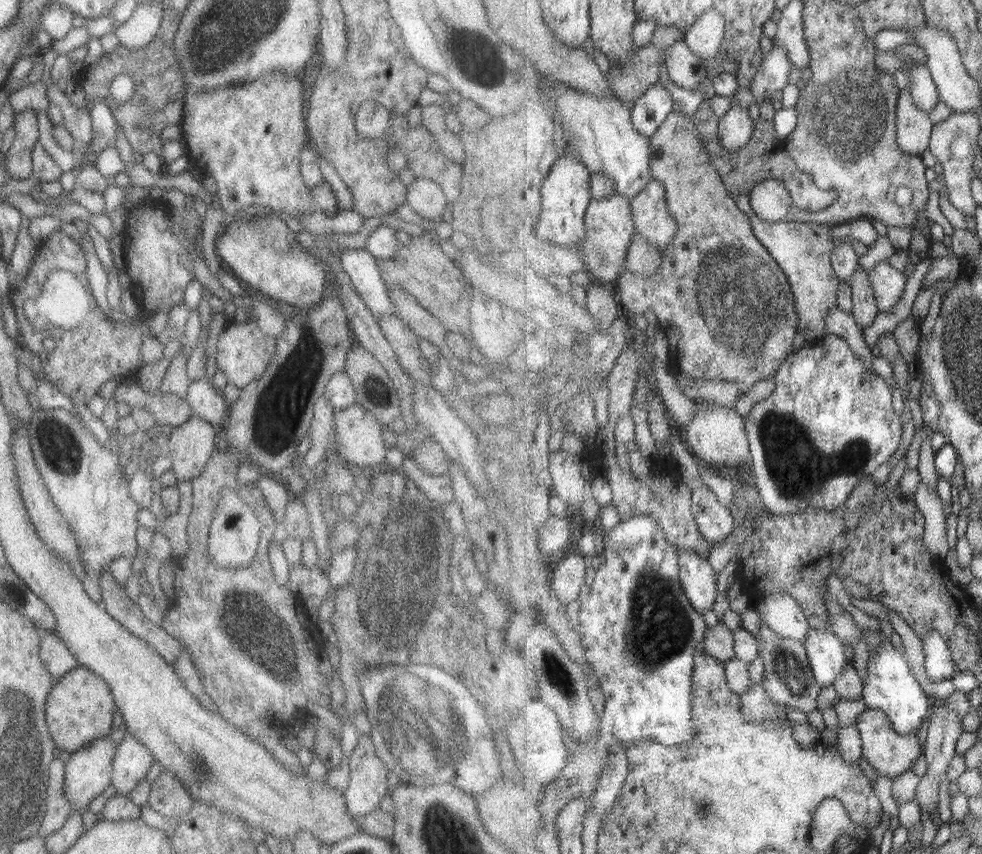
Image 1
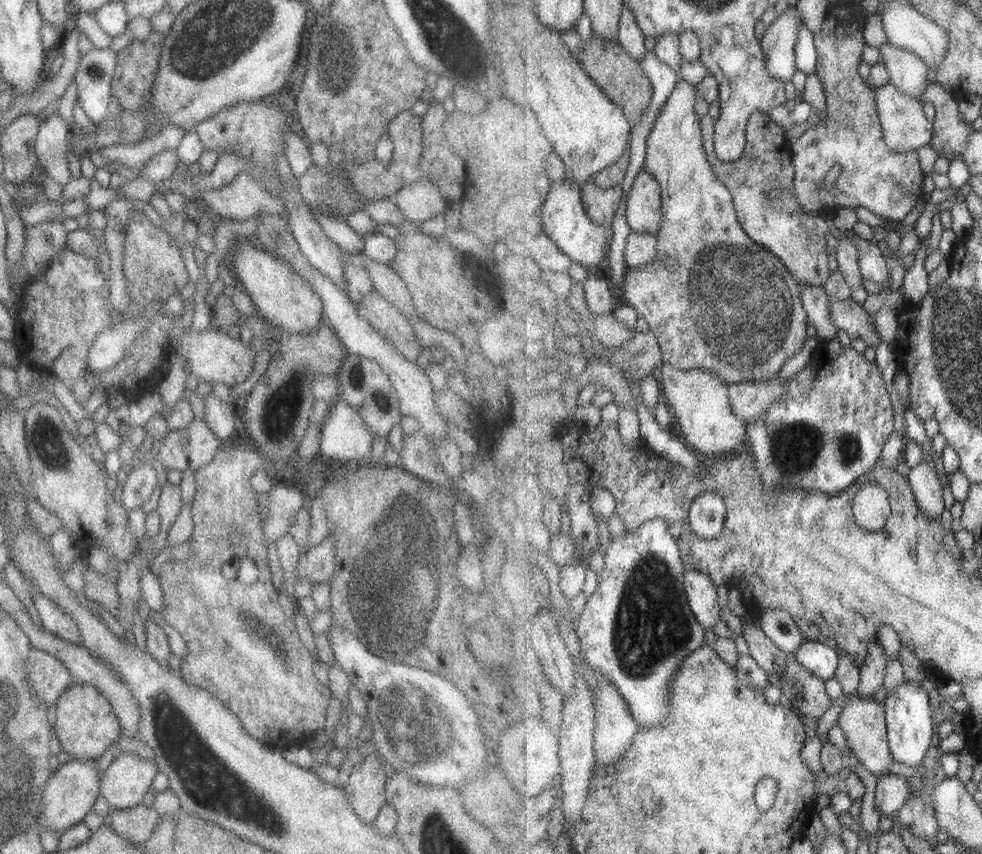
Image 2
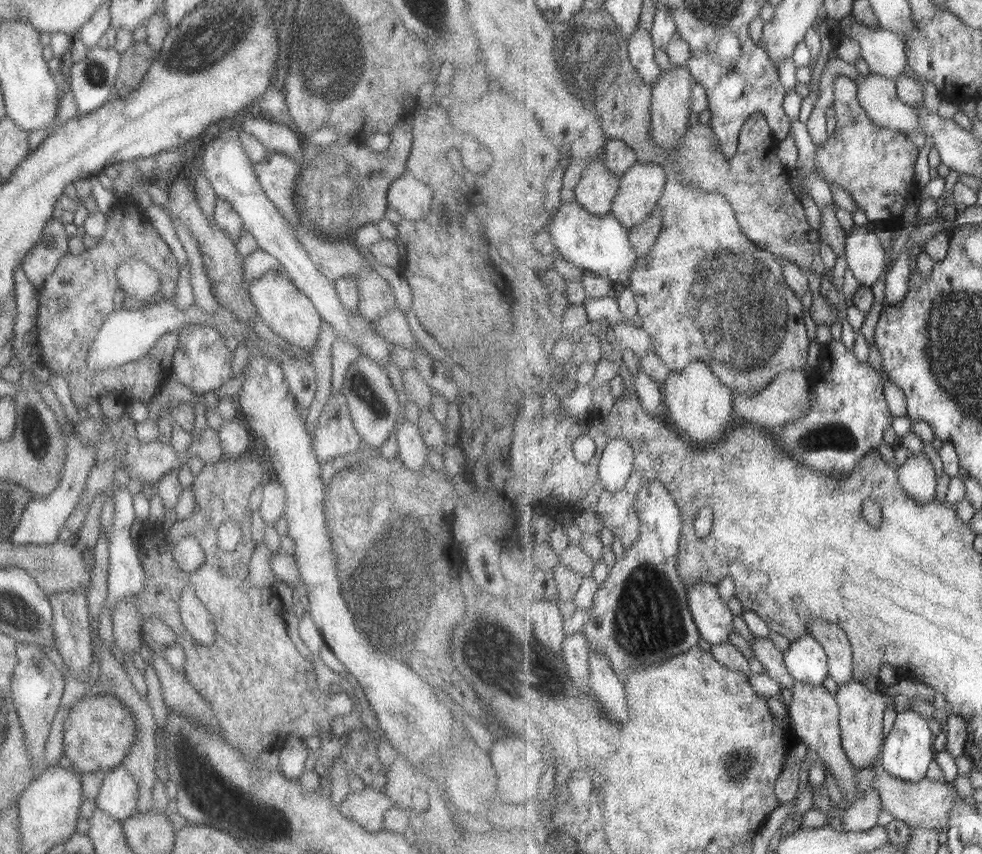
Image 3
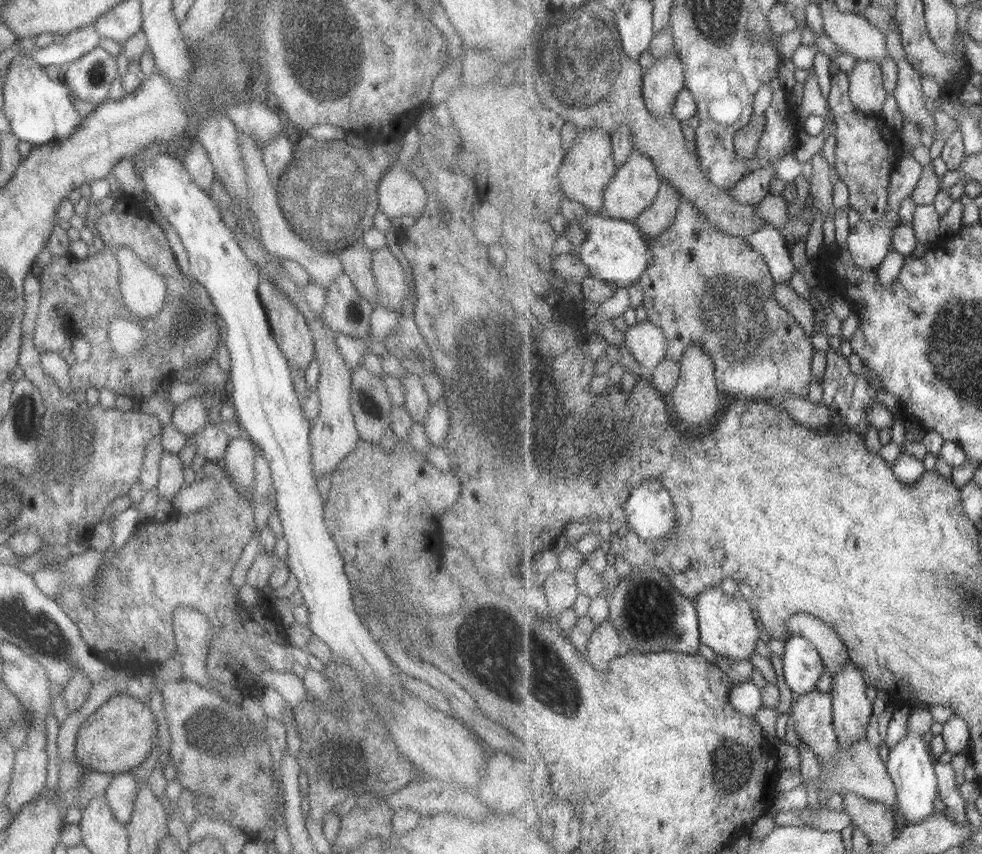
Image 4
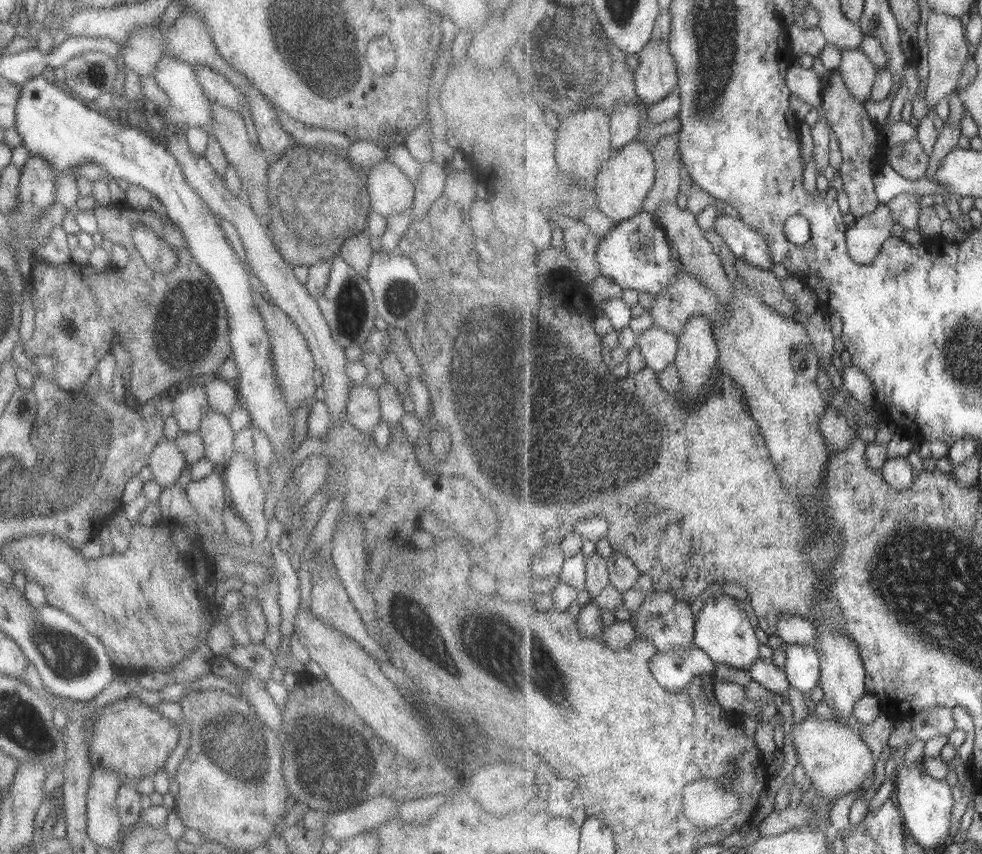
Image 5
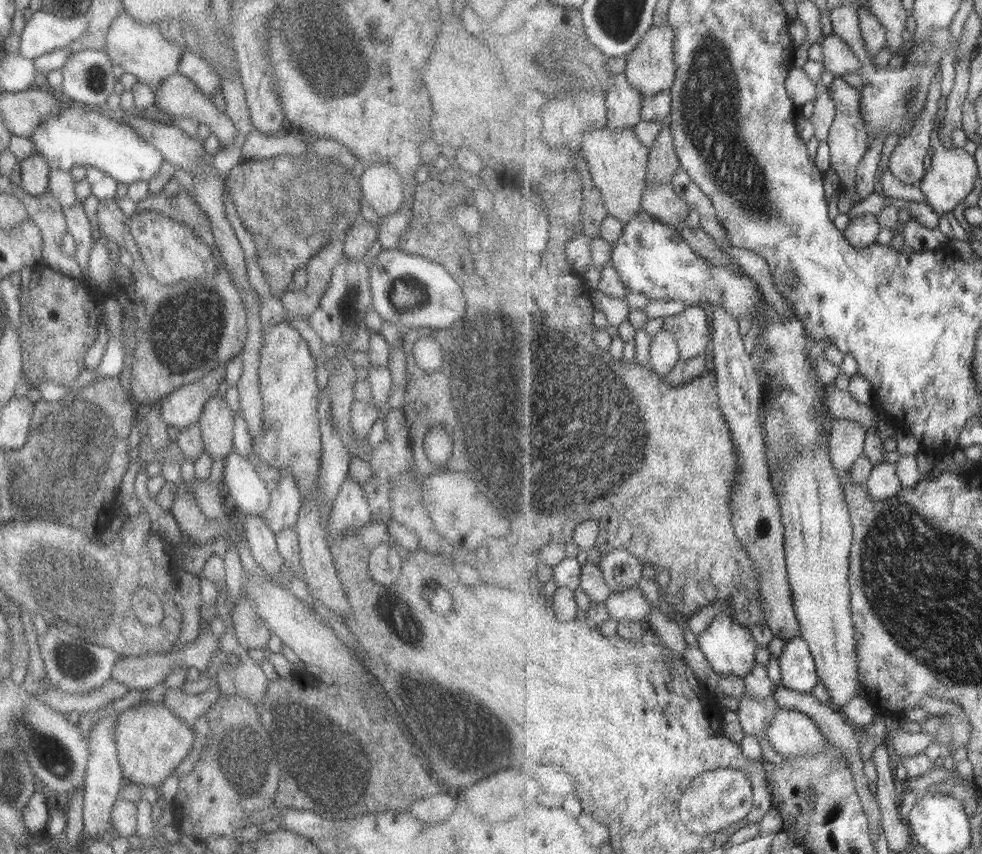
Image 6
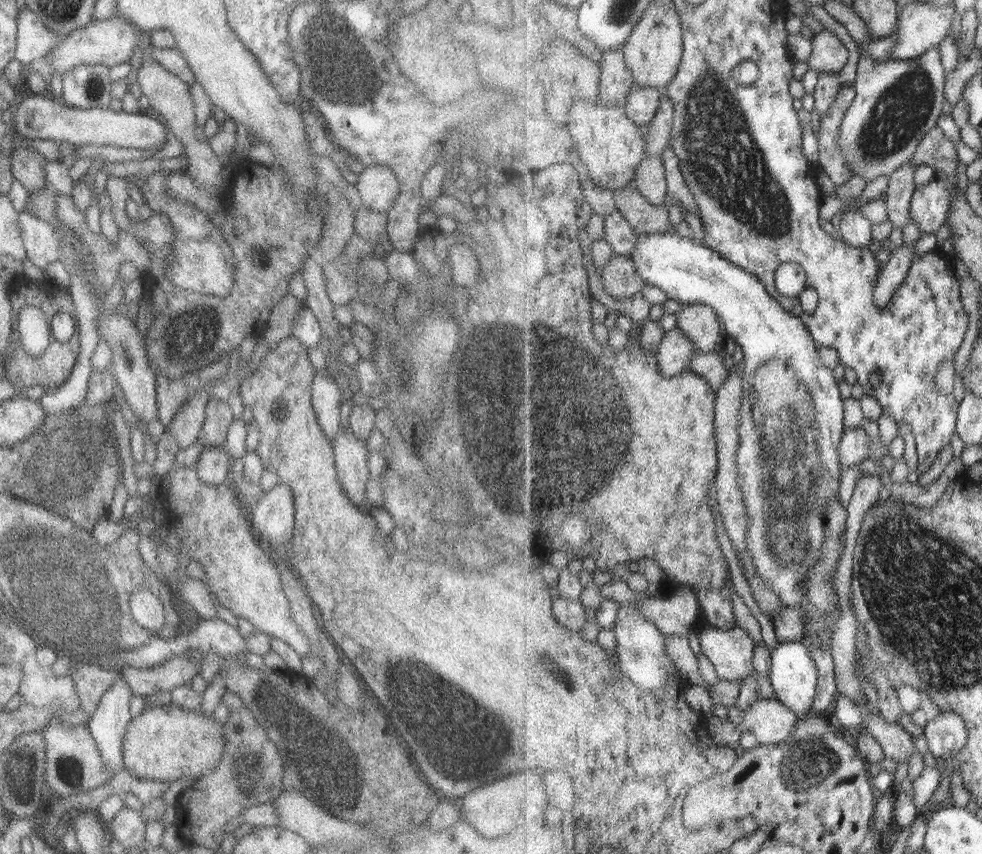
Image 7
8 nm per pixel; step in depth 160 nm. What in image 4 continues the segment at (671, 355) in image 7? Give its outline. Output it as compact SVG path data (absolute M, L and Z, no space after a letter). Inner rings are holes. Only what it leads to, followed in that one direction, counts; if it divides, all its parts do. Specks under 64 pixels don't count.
M639 322L625 331L626 345L636 360L651 370L657 369L668 356L665 332L649 322Z

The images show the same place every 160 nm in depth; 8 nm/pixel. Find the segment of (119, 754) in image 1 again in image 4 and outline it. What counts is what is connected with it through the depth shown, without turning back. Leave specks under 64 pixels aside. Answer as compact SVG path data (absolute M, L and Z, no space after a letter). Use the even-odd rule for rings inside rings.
M131 772L112 775L104 790L104 797L112 812L113 818L124 825L133 810L137 782Z

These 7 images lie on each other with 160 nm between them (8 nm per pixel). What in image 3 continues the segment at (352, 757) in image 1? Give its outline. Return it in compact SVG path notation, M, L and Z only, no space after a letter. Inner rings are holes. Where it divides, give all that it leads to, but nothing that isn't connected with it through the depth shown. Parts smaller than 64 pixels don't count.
M364 787L361 791L349 791L338 805L343 818L348 818L363 830L373 833L382 829L382 816L393 806L383 791Z

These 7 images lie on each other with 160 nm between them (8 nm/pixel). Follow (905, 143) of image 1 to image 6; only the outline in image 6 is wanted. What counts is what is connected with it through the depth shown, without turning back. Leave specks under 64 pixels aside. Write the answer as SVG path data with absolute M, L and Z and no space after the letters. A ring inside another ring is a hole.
M832 33L823 37L819 45L823 47L825 68L835 78L842 77L847 72L860 75L862 62L855 56L853 49L843 37Z

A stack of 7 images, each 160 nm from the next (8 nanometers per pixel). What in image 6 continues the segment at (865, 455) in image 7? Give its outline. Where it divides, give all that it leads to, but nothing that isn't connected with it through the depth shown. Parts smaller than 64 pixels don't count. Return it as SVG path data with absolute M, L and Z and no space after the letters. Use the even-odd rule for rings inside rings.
M833 419L830 425L830 455L839 472L851 471L863 455L867 429L848 420Z

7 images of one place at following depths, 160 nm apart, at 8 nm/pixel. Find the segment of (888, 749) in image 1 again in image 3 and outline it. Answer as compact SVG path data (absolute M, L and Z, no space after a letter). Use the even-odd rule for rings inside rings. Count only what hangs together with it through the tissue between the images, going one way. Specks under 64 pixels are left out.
M855 680L840 684L835 696L840 707L843 748L856 767L869 768L873 761L881 758L881 752L884 749L883 716L889 700L880 694L879 690L871 690L865 682Z

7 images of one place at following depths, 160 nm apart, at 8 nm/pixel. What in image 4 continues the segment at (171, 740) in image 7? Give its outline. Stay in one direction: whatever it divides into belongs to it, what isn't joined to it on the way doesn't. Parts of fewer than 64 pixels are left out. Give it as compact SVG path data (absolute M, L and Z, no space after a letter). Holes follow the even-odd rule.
M126 694L113 695L79 725L74 758L88 771L99 773L131 772L149 756L156 740L156 723L148 704L138 702Z

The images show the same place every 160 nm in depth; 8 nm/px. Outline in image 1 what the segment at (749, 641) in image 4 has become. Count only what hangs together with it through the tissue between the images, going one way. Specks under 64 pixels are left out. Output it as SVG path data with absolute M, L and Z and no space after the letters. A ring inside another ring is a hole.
M678 548L679 551L679 566L682 567L680 570L680 578L682 579L682 586L686 596L690 599L691 605L701 614L705 614L708 610L713 610L715 601L717 601L719 590L717 590L717 578L713 566L709 564L707 558L701 554L697 554L694 550L687 550L686 548Z

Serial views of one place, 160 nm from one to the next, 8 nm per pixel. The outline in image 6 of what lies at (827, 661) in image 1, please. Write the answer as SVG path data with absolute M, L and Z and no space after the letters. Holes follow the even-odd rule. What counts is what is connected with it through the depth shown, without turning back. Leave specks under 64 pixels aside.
M802 637L789 641L778 658L782 684L791 690L811 693L821 682L816 670L816 660L809 644Z

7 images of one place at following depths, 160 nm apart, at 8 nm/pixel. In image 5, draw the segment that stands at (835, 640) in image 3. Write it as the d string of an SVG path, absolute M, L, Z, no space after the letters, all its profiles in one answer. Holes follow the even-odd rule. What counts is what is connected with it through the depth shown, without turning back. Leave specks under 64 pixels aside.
M785 614L779 619L777 635L787 646L802 644L814 647L819 640L819 633L812 620L793 614Z

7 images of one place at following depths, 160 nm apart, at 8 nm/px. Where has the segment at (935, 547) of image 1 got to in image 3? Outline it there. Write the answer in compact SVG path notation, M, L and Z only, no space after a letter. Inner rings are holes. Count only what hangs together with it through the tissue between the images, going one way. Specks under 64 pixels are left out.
M925 453L911 455L898 467L900 485L920 503L931 502L937 496L937 472Z

